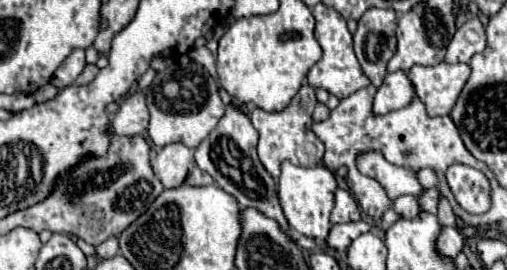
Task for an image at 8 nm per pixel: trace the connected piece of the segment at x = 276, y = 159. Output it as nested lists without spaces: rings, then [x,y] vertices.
[[[303,83],[303,87],[299,89],[299,93],[293,97],[293,101],[289,103],[289,107],[285,107],[283,111],[263,111],[259,107],[255,107],[249,115],[253,127],[259,131],[259,143],[257,143],[257,153],[259,153],[259,161],[263,163],[263,167],[267,169],[267,173],[277,179],[279,177],[279,169],[281,163],[285,159],[289,159],[295,165],[301,167],[315,167],[317,163],[321,163],[325,147],[323,143],[315,137],[315,133],[311,131],[311,115],[313,109],[317,105],[317,97],[315,97],[315,89],[307,83]]]

